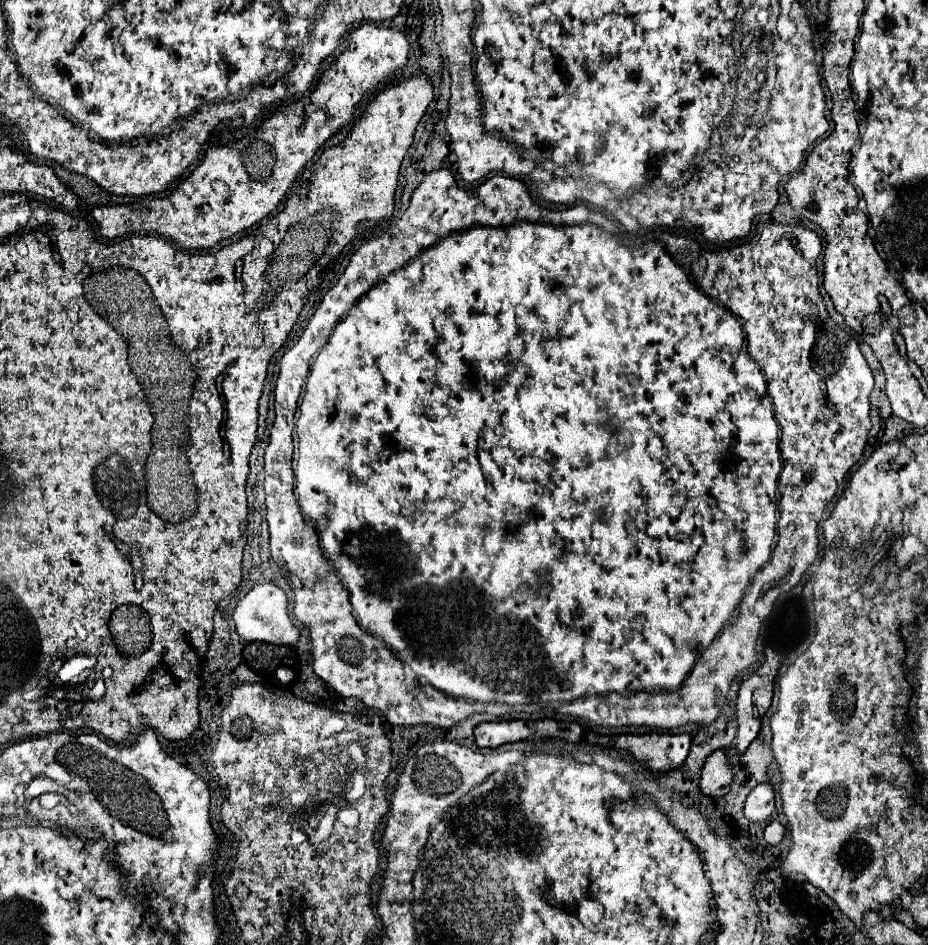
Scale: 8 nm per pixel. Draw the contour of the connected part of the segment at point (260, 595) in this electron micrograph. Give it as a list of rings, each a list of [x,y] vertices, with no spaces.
[[[273,582],[267,584],[259,584],[255,586],[251,592],[247,592],[235,606],[233,612],[233,620],[237,626],[237,634],[245,640],[245,642],[267,642],[267,644],[277,644],[277,646],[291,646],[299,640],[299,630],[295,628],[295,624],[289,618],[287,612],[287,596],[285,592],[275,586]]]

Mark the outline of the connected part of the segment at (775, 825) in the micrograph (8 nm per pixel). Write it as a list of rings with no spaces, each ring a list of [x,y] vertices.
[[[769,822],[767,828],[765,828],[765,832],[763,832],[763,836],[765,836],[765,840],[769,844],[779,844],[783,840],[783,834],[785,834],[785,828],[779,822]]]

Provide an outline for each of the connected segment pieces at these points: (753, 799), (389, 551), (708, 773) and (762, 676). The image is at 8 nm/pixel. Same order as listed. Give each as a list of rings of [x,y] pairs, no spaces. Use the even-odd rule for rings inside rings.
[[[759,784],[753,788],[753,792],[747,796],[743,814],[751,822],[767,822],[771,812],[775,808],[775,794],[769,784]]]
[[[441,168],[441,170],[437,170],[437,172],[431,172],[431,174],[427,174],[427,176],[425,176],[425,180],[423,180],[423,182],[421,182],[421,184],[419,184],[419,186],[417,186],[417,188],[415,188],[415,192],[413,192],[413,196],[411,196],[411,204],[409,204],[409,208],[407,208],[407,212],[405,212],[405,214],[403,214],[403,216],[401,216],[401,220],[399,220],[399,222],[397,222],[397,224],[395,224],[395,226],[393,226],[393,232],[387,232],[387,234],[383,234],[383,236],[379,236],[379,238],[375,238],[375,240],[369,240],[369,242],[367,242],[367,244],[363,244],[363,246],[361,246],[361,248],[359,248],[359,250],[357,250],[357,252],[355,252],[355,254],[353,254],[353,256],[351,256],[351,262],[349,262],[349,266],[347,266],[347,270],[345,270],[345,272],[343,272],[343,276],[341,276],[341,278],[339,278],[339,282],[337,282],[337,284],[335,284],[335,286],[333,286],[333,288],[331,288],[331,290],[329,290],[329,292],[327,292],[327,294],[325,294],[325,298],[323,298],[323,300],[321,300],[321,304],[319,304],[319,306],[317,306],[317,310],[315,310],[315,314],[313,314],[313,316],[311,316],[311,320],[309,320],[309,324],[307,324],[307,328],[305,328],[305,332],[303,332],[303,336],[301,336],[301,338],[299,338],[299,342],[297,342],[297,344],[295,344],[295,346],[293,346],[293,348],[291,348],[291,350],[289,350],[289,352],[287,352],[287,354],[285,354],[285,356],[283,356],[283,360],[281,360],[281,370],[279,370],[279,378],[277,378],[277,384],[275,384],[275,389],[274,389],[274,399],[273,399],[273,406],[272,406],[272,407],[273,407],[273,408],[274,408],[274,412],[275,412],[275,418],[274,418],[274,421],[273,421],[273,428],[271,428],[271,440],[269,440],[269,446],[267,446],[267,450],[265,450],[265,482],[263,482],[263,488],[265,488],[265,494],[267,494],[267,500],[265,500],[265,504],[267,504],[267,522],[269,522],[269,534],[271,534],[271,542],[269,542],[269,550],[271,550],[271,556],[273,556],[273,558],[283,558],[283,560],[285,560],[285,566],[287,566],[287,568],[289,568],[289,572],[293,572],[293,574],[295,574],[295,576],[297,576],[297,578],[299,578],[299,580],[301,580],[301,582],[303,582],[303,588],[301,588],[301,590],[297,590],[297,608],[295,608],[295,610],[297,610],[297,614],[295,614],[295,618],[297,618],[297,620],[299,620],[299,622],[301,622],[301,624],[303,624],[303,626],[305,626],[305,628],[307,628],[307,630],[309,630],[309,638],[311,638],[311,644],[313,644],[313,650],[311,650],[311,654],[313,654],[313,672],[315,672],[315,674],[317,674],[317,676],[319,676],[319,678],[321,678],[321,680],[323,680],[323,682],[325,682],[325,684],[329,684],[329,686],[331,686],[331,688],[333,688],[333,690],[335,690],[335,692],[337,692],[337,694],[339,694],[339,696],[343,696],[343,698],[357,698],[357,700],[361,700],[361,702],[363,702],[363,704],[365,704],[365,706],[369,706],[369,708],[377,708],[377,710],[381,710],[381,712],[383,712],[383,714],[385,714],[385,718],[387,718],[387,720],[389,720],[389,724],[403,724],[403,726],[411,726],[411,724],[431,724],[431,726],[437,726],[437,728],[451,728],[451,726],[455,726],[455,724],[457,724],[457,722],[459,722],[459,720],[461,720],[461,718],[467,718],[467,716],[469,716],[469,714],[475,714],[475,712],[491,712],[491,708],[493,708],[493,706],[489,706],[489,704],[479,704],[479,702],[491,702],[491,700],[497,700],[497,684],[499,684],[499,702],[503,702],[503,704],[511,704],[511,706],[513,706],[513,704],[529,704],[529,702],[559,702],[559,700],[561,700],[561,702],[569,702],[569,700],[575,700],[575,702],[569,702],[569,704],[565,704],[565,706],[563,706],[563,708],[561,708],[561,712],[563,712],[563,714],[571,714],[571,716],[577,716],[577,718],[583,718],[583,720],[589,720],[589,722],[593,722],[593,724],[599,724],[599,726],[617,726],[617,728],[619,728],[619,726],[651,726],[651,728],[654,728],[654,729],[656,729],[656,728],[657,728],[657,729],[658,729],[658,730],[664,730],[664,731],[665,731],[665,730],[671,730],[671,729],[674,729],[674,728],[677,728],[677,727],[679,727],[679,726],[683,726],[683,724],[689,724],[689,722],[699,722],[699,724],[711,724],[711,722],[713,722],[713,720],[715,720],[715,718],[717,718],[717,716],[719,716],[719,714],[720,714],[720,712],[721,712],[721,708],[722,708],[722,705],[723,705],[723,703],[724,703],[724,702],[725,702],[725,698],[726,698],[726,692],[728,692],[728,691],[729,691],[729,688],[730,688],[730,682],[732,682],[732,680],[733,680],[733,678],[735,678],[735,677],[736,677],[736,676],[737,676],[737,675],[738,675],[738,674],[739,674],[739,673],[741,673],[741,672],[743,672],[743,671],[745,671],[745,670],[747,670],[747,669],[749,669],[749,667],[751,667],[751,666],[753,666],[753,665],[754,665],[754,664],[755,664],[755,660],[757,660],[757,653],[756,653],[756,649],[755,649],[755,646],[756,646],[756,642],[757,642],[757,636],[759,636],[759,633],[760,633],[760,628],[761,628],[761,625],[762,625],[762,622],[763,622],[763,620],[765,620],[765,618],[767,618],[767,616],[769,616],[769,612],[771,612],[771,610],[772,610],[772,608],[773,608],[773,605],[774,605],[774,602],[775,602],[775,601],[776,601],[776,600],[777,600],[777,596],[780,596],[780,594],[781,594],[781,592],[783,592],[783,591],[784,591],[784,588],[785,588],[785,590],[787,590],[787,588],[791,588],[791,586],[795,586],[795,578],[797,578],[797,574],[801,574],[801,572],[805,572],[805,570],[807,570],[807,566],[809,566],[809,564],[811,564],[811,562],[813,562],[813,558],[815,558],[815,554],[817,554],[817,546],[819,546],[819,540],[817,540],[817,532],[801,532],[801,534],[803,534],[803,542],[801,542],[801,536],[800,536],[800,528],[817,528],[817,524],[819,524],[819,520],[821,520],[821,518],[823,518],[823,512],[825,512],[825,508],[827,508],[827,506],[829,506],[829,504],[831,504],[831,500],[833,500],[833,498],[835,498],[835,496],[836,496],[836,494],[838,494],[838,489],[839,489],[839,488],[846,488],[846,486],[845,486],[845,485],[843,485],[843,484],[845,484],[845,480],[847,480],[847,476],[849,476],[849,472],[851,472],[851,468],[852,468],[852,467],[853,467],[853,466],[854,466],[854,465],[855,465],[855,464],[853,464],[853,458],[855,458],[855,460],[860,460],[860,459],[861,459],[861,457],[862,457],[862,456],[863,456],[863,448],[861,448],[861,450],[859,450],[859,456],[853,456],[853,454],[857,454],[857,450],[855,450],[855,452],[853,452],[853,448],[837,448],[837,444],[833,444],[833,440],[835,440],[835,438],[837,438],[837,434],[839,434],[839,432],[841,432],[841,424],[839,424],[839,420],[837,420],[837,410],[835,410],[835,406],[833,406],[833,404],[837,404],[837,400],[841,400],[841,394],[843,394],[843,392],[845,392],[845,394],[851,394],[851,424],[867,424],[867,420],[870,420],[870,401],[869,401],[869,396],[870,396],[870,394],[871,394],[871,392],[872,392],[872,390],[873,390],[873,374],[872,374],[872,371],[871,371],[871,369],[870,369],[870,368],[869,368],[869,366],[868,366],[868,364],[867,364],[867,362],[865,362],[865,358],[863,358],[863,354],[861,354],[861,352],[859,352],[859,346],[857,346],[857,342],[855,342],[855,340],[853,340],[853,338],[851,338],[851,336],[849,336],[849,334],[847,334],[847,332],[845,332],[845,330],[843,330],[843,329],[842,329],[842,328],[840,328],[840,327],[839,327],[839,326],[838,326],[838,325],[837,325],[837,324],[836,324],[836,323],[835,323],[835,322],[834,322],[834,321],[833,321],[833,320],[831,320],[831,318],[829,318],[829,314],[828,314],[828,312],[827,312],[827,310],[825,310],[825,302],[823,302],[823,298],[821,298],[821,294],[819,294],[819,286],[817,286],[817,256],[819,256],[819,254],[821,254],[821,238],[819,238],[819,236],[817,236],[817,232],[813,232],[813,230],[807,230],[807,228],[801,228],[801,226],[793,226],[793,224],[773,224],[773,222],[761,222],[761,224],[758,224],[758,226],[757,226],[757,230],[763,230],[763,232],[757,232],[757,236],[755,236],[755,238],[753,238],[753,240],[751,240],[751,242],[747,242],[747,244],[743,244],[743,246],[733,246],[733,248],[723,248],[723,250],[721,250],[721,252],[707,252],[707,250],[703,250],[703,252],[701,252],[701,258],[699,258],[699,260],[697,260],[697,268],[693,268],[693,278],[695,278],[695,284],[697,284],[697,286],[699,286],[699,288],[701,288],[701,290],[703,290],[703,292],[705,292],[705,294],[707,294],[707,296],[709,296],[709,298],[715,298],[715,300],[719,300],[719,304],[723,304],[723,306],[725,306],[725,308],[723,308],[723,306],[719,306],[719,304],[717,304],[717,302],[713,302],[713,300],[709,300],[709,298],[707,298],[707,296],[705,296],[705,294],[703,294],[703,292],[699,292],[699,288],[695,288],[695,286],[693,286],[693,284],[691,284],[691,282],[689,282],[689,278],[687,278],[687,274],[685,274],[685,272],[683,272],[683,270],[681,270],[681,268],[679,268],[679,266],[677,266],[677,264],[675,264],[675,262],[673,262],[673,260],[671,260],[671,256],[669,256],[669,254],[667,254],[667,250],[665,250],[665,248],[663,248],[663,246],[659,246],[659,244],[657,244],[657,242],[647,242],[647,244],[645,244],[645,246],[641,246],[641,248],[627,248],[627,246],[623,246],[623,244],[619,244],[619,242],[617,242],[617,240],[615,240],[615,238],[613,238],[613,236],[611,236],[611,234],[615,234],[615,232],[617,232],[617,226],[615,226],[615,224],[613,224],[613,222],[611,222],[611,220],[609,220],[609,218],[607,218],[607,216],[603,216],[603,214],[601,214],[601,212],[591,212],[591,210],[589,210],[589,208],[585,208],[585,206],[573,206],[573,208],[567,208],[567,210],[557,210],[557,212],[553,212],[553,210],[545,210],[545,208],[539,208],[539,206],[537,206],[537,204],[535,204],[535,202],[533,202],[533,200],[531,200],[531,196],[529,196],[529,192],[527,192],[527,186],[525,186],[525,184],[523,184],[523,182],[521,182],[521,180],[517,180],[517,178],[509,178],[509,176],[491,176],[491,178],[487,178],[487,180],[485,180],[485,182],[483,182],[483,184],[479,184],[479,186],[477,186],[477,188],[473,188],[473,192],[469,192],[469,190],[463,190],[463,188],[459,188],[459,186],[457,186],[457,180],[455,180],[455,178],[453,178],[453,174],[451,174],[451,172],[449,172],[449,170],[445,170],[445,168]],[[317,352],[319,352],[319,356],[317,356],[317,358],[315,358],[315,362],[313,362],[313,366],[311,366],[311,374],[309,374],[309,364],[311,364],[311,358],[313,358],[313,356],[315,356],[315,354],[317,354]],[[827,376],[829,376],[829,380],[833,380],[833,376],[839,376],[839,380],[837,380],[837,382],[839,382],[839,388],[837,388],[837,384],[827,384],[827,386],[825,386],[825,378],[827,378]],[[305,378],[307,378],[307,388],[305,388],[305,392],[303,392],[303,398],[301,398],[301,404],[299,404],[299,410],[301,410],[301,412],[299,412],[299,420],[297,420],[297,426],[295,426],[295,410],[297,410],[297,400],[299,400],[299,396],[301,396],[301,390],[303,390],[303,382],[305,382]],[[293,426],[295,426],[295,428],[297,428],[297,438],[299,438],[299,454],[297,454],[297,460],[295,460],[295,464],[293,464],[293,470],[292,470],[292,458],[293,458],[293,438],[291,438],[291,434],[293,434]],[[301,512],[303,512],[303,516],[305,516],[305,520],[309,520],[309,522],[311,522],[311,524],[317,524],[317,532],[319,532],[319,538],[321,538],[321,546],[323,546],[323,550],[325,550],[325,554],[327,554],[327,556],[329,556],[329,560],[331,560],[331,562],[333,562],[333,566],[335,566],[335,568],[337,568],[337,572],[339,572],[339,576],[341,576],[341,582],[343,582],[343,584],[341,584],[341,582],[339,582],[339,578],[337,578],[337,576],[335,576],[335,570],[333,570],[333,566],[331,566],[331,564],[329,564],[329,560],[325,560],[325,558],[323,558],[323,552],[321,552],[321,548],[319,548],[319,538],[317,538],[317,532],[315,532],[315,528],[313,528],[313,526],[311,526],[311,524],[307,524],[307,522],[305,522],[305,520],[303,520],[303,516],[301,516]],[[739,602],[741,602],[741,606],[739,606],[739,608],[738,608],[738,610],[739,610],[739,612],[737,612],[737,614],[738,614],[738,616],[737,616],[737,619],[736,619],[736,621],[735,621],[735,620],[731,620],[731,622],[729,622],[729,624],[727,624],[727,626],[725,626],[725,627],[724,627],[724,628],[723,628],[723,624],[725,624],[725,622],[727,622],[727,620],[729,620],[729,618],[731,618],[731,614],[733,614],[733,610],[735,610],[735,608],[737,608],[737,604],[739,604]],[[745,644],[752,644],[752,646],[751,646],[751,647],[750,647],[750,648],[749,648],[749,649],[748,649],[748,650],[746,650],[746,651],[748,651],[748,652],[741,652],[741,648],[745,648]],[[399,660],[401,660],[401,662],[403,662],[403,664],[409,664],[409,666],[411,666],[411,670],[413,670],[413,672],[415,672],[415,674],[417,674],[417,676],[421,676],[421,678],[425,678],[425,680],[427,680],[427,682],[429,682],[429,684],[431,684],[431,686],[429,686],[429,684],[427,684],[427,686],[421,686],[421,688],[417,688],[417,690],[413,690],[413,692],[407,692],[407,688],[405,688],[405,674],[403,674],[403,666],[401,666],[401,662],[399,662]]]
[[[717,750],[713,752],[707,760],[705,766],[701,770],[701,792],[705,796],[725,796],[729,792],[733,774],[727,762],[727,754],[725,750]]]
[[[769,648],[767,660],[751,676],[741,680],[737,694],[737,736],[733,742],[733,750],[737,754],[743,754],[747,750],[761,728],[761,718],[771,706],[773,678],[779,664],[781,654]]]

